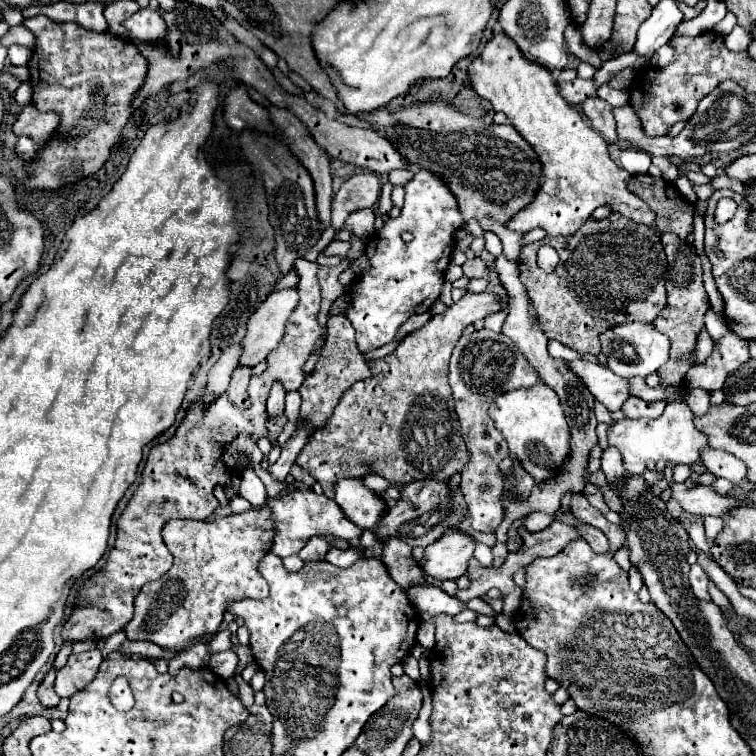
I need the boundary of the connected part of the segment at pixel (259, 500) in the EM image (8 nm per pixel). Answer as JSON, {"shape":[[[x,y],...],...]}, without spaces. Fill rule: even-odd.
{"shape":[[[244,470],[242,472],[242,484],[240,484],[240,496],[244,496],[254,508],[260,508],[266,504],[266,486],[264,482],[256,476],[256,472],[250,472],[250,470]]]}

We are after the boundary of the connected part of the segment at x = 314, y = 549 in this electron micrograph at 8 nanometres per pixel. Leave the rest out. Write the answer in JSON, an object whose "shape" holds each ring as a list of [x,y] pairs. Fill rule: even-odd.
{"shape":[[[314,536],[314,538],[310,538],[310,540],[306,542],[306,546],[304,546],[304,550],[302,550],[302,558],[304,558],[304,562],[322,560],[328,548],[330,548],[330,544],[328,544],[326,540]]]}

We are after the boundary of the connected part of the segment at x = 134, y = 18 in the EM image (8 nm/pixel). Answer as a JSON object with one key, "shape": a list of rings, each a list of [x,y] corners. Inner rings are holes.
{"shape":[[[138,10],[136,14],[132,14],[124,26],[130,30],[132,38],[134,40],[150,40],[150,42],[156,42],[156,38],[164,38],[166,34],[166,26],[164,26],[164,20],[160,16],[158,10]]]}

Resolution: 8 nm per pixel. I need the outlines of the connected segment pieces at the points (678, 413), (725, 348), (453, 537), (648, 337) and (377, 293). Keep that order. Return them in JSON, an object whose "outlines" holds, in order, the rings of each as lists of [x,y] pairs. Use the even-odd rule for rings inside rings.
{"outlines":[[[[684,400],[670,402],[664,414],[656,420],[648,418],[624,418],[610,426],[608,442],[616,446],[622,454],[624,468],[630,474],[644,474],[646,462],[664,462],[664,464],[696,464],[700,462],[700,452],[708,446],[708,436],[694,426],[694,414]]],[[[728,332],[720,338],[720,346],[714,346],[712,356],[704,364],[696,364],[684,376],[686,388],[704,388],[708,392],[720,390],[730,372],[750,360],[750,342]]],[[[450,530],[426,548],[420,566],[426,574],[432,574],[440,580],[456,580],[468,572],[468,562],[474,556],[474,548],[476,540],[470,534]]],[[[628,322],[624,326],[616,326],[616,330],[608,330],[600,338],[602,344],[602,354],[608,358],[608,368],[624,378],[632,376],[650,376],[652,372],[660,370],[668,362],[668,352],[670,352],[670,342],[664,334],[660,334],[652,324],[642,324],[642,322]]],[[[418,170],[404,188],[406,202],[402,214],[394,220],[386,220],[382,230],[368,238],[366,254],[370,258],[370,270],[360,276],[356,296],[346,314],[356,328],[356,340],[364,352],[392,342],[398,328],[420,310],[420,304],[424,304],[426,298],[428,310],[430,304],[438,300],[444,284],[444,270],[450,264],[454,232],[464,222],[460,210],[456,210],[452,192],[432,172]],[[404,230],[414,234],[412,242],[402,242],[400,234]]]]}

